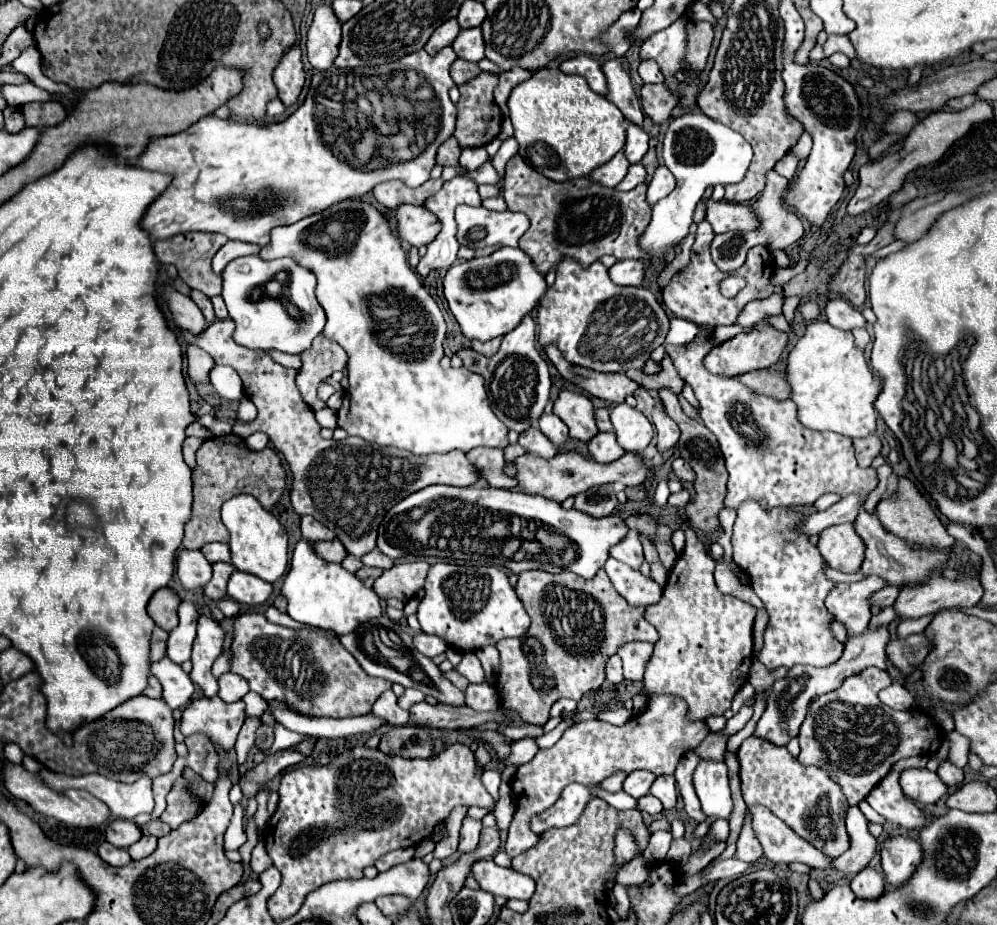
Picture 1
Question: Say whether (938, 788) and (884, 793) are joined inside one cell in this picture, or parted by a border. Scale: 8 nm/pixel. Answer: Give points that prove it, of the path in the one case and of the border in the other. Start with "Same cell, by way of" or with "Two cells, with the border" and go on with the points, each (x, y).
Two cells, with the border (920, 806), (902, 791), (898, 782), (900, 775), (905, 771), (906, 767), (925, 767)

